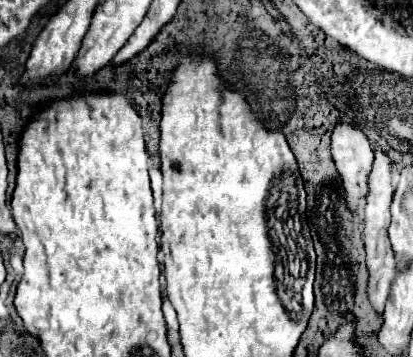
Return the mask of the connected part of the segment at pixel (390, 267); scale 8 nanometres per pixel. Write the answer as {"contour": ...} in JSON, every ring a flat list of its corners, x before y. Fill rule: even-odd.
{"contour":[[375,146,375,160,369,172,369,194,367,194,367,206,365,206,365,252,367,252,367,268,369,268,369,300,375,306,377,312,385,310,385,302,389,296,389,282,397,276,397,264,395,254,389,244,387,228,391,222,389,206,393,198,393,184,391,184,391,160,383,148]]}

